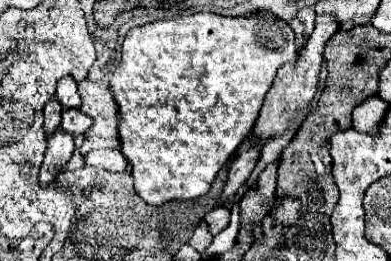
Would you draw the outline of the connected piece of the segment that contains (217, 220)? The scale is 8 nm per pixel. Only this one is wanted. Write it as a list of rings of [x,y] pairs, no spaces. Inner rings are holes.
[[[223,205],[211,209],[211,211],[205,215],[205,221],[209,223],[209,231],[211,231],[213,235],[217,235],[219,231],[223,231],[223,229],[229,225],[229,215],[231,215],[231,211],[229,211],[227,207],[223,207]]]

